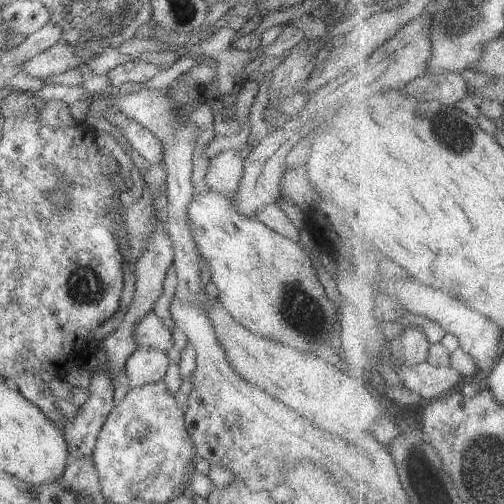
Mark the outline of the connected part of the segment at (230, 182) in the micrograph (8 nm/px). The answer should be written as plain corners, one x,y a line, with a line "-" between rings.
229,149
218,152
208,160
204,183
215,194
225,196
229,202
235,200
237,186
243,174
243,157
239,152

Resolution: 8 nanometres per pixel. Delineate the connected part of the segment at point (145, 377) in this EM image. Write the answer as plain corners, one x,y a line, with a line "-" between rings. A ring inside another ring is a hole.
136,348
125,361
124,371
130,386
139,386
162,380
168,355
154,348

